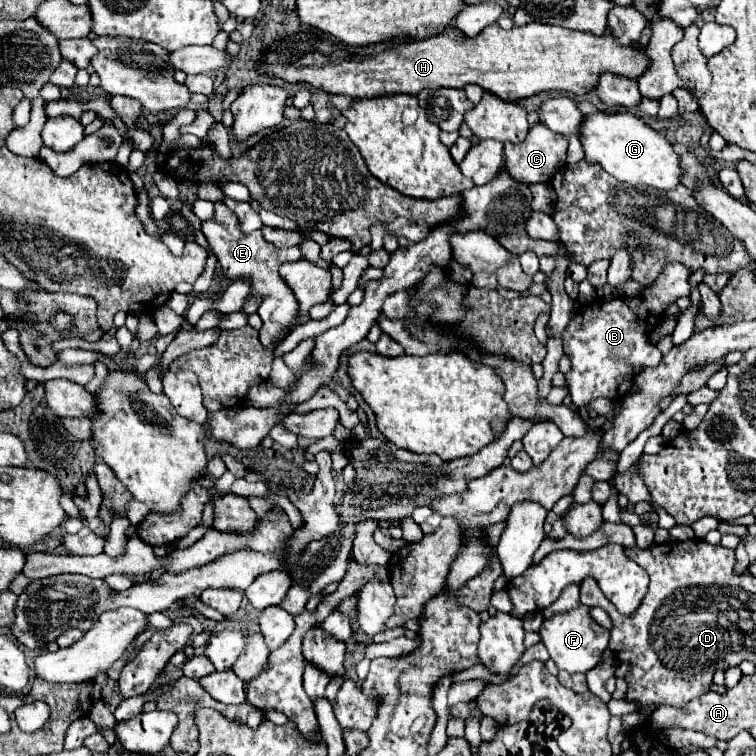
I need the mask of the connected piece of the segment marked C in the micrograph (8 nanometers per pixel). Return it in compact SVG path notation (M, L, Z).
M535 123L529 129L527 139L521 145L509 145L505 143L503 147L503 155L505 155L505 171L519 183L545 183L549 181L555 171L565 165L565 155L567 155L567 137L557 135L553 131L549 131L545 125Z

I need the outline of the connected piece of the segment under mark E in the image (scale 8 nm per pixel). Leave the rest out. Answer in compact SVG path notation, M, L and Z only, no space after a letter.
M217 201L215 203L215 213L213 219L203 221L201 223L201 231L207 237L207 243L211 247L211 253L217 257L221 271L227 279L241 279L241 277L251 277L253 283L253 293L263 293L267 295L265 301L259 307L259 317L263 321L263 327L259 331L259 339L263 345L273 347L277 337L287 329L287 327L295 327L297 321L297 299L293 295L293 291L289 289L289 285L285 285L285 281L279 275L279 265L287 263L287 261L297 261L301 259L301 251L299 247L289 247L289 249L279 249L271 243L267 243L261 235L261 231L253 231L253 233L243 233L239 227L239 219L237 215L227 209L225 203Z

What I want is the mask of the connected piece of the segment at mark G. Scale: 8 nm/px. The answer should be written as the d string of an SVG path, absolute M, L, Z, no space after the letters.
M625 111L625 113L593 113L585 115L579 139L583 145L585 161L601 165L609 175L629 185L649 185L655 189L675 189L681 181L679 157L673 151L673 145L655 129L651 129L643 119Z

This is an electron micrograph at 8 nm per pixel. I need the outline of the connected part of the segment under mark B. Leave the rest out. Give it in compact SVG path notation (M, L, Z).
M667 263L653 285L641 291L641 297L595 299L581 305L573 321L563 331L563 353L571 359L571 371L565 375L573 401L593 401L605 397L621 401L633 385L631 367L659 365L661 351L649 345L649 333L665 317L669 305L689 295L689 269L681 263Z

